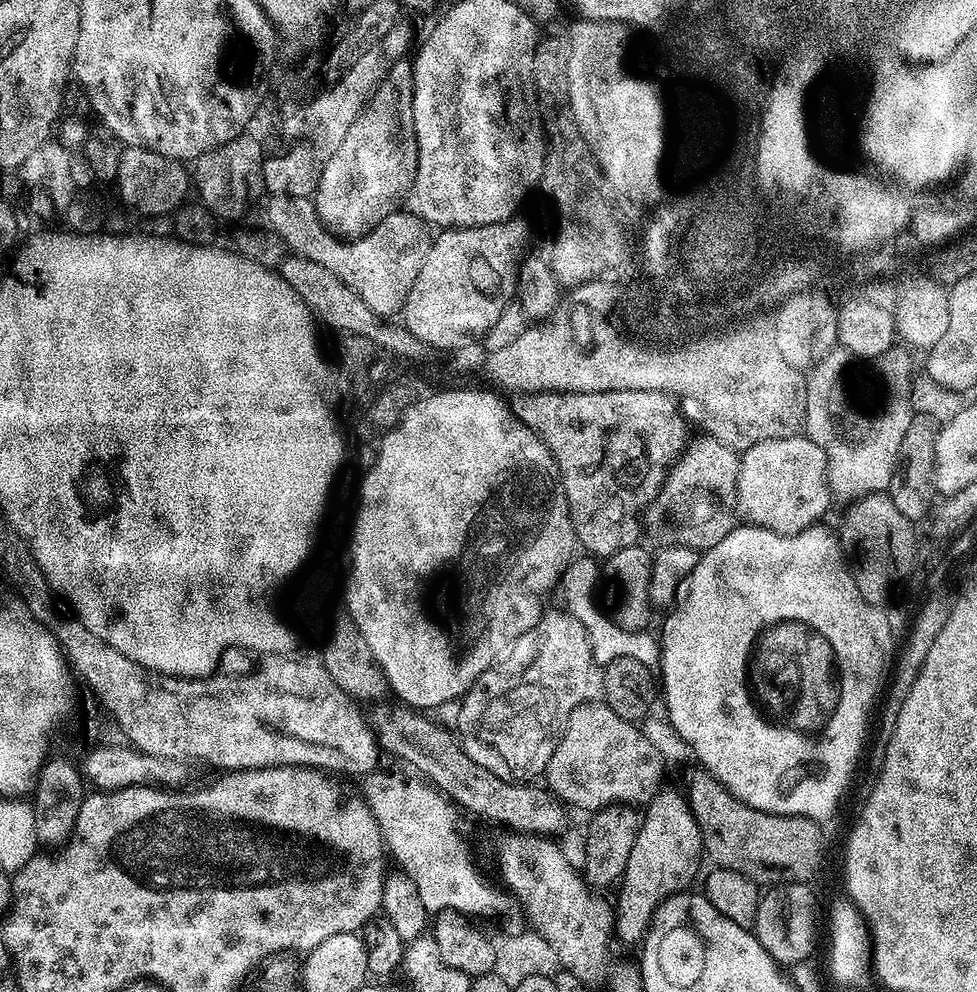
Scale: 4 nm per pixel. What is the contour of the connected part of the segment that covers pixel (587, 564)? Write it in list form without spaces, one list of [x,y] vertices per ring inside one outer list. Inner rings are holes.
[[[580,554],[573,557],[571,563],[568,564],[560,583],[562,598],[566,602],[564,604],[565,611],[569,612],[586,630],[593,661],[597,665],[603,666],[616,658],[630,657],[634,658],[635,661],[642,662],[647,668],[657,667],[659,665],[659,645],[655,635],[650,636],[650,632],[646,630],[630,631],[628,628],[617,624],[615,619],[609,615],[607,617],[598,610],[591,593],[594,590],[596,580],[599,581],[599,578],[599,563],[589,555]]]

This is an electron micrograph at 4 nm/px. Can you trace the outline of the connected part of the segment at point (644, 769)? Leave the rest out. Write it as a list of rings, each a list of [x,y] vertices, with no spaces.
[[[582,703],[570,714],[560,746],[547,763],[545,785],[565,805],[585,808],[588,814],[614,804],[648,806],[662,790],[664,780],[659,750],[640,736],[633,721],[618,718],[608,704],[592,703]]]

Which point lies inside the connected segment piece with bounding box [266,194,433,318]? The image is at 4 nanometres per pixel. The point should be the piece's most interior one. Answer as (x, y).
(380, 268)

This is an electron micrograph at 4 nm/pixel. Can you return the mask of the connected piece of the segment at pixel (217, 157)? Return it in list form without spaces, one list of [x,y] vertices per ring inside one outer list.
[[[249,134],[236,136],[222,147],[202,154],[194,161],[194,192],[199,203],[203,204],[213,216],[224,220],[236,220],[248,207],[252,200],[265,191],[264,162],[266,151]]]

